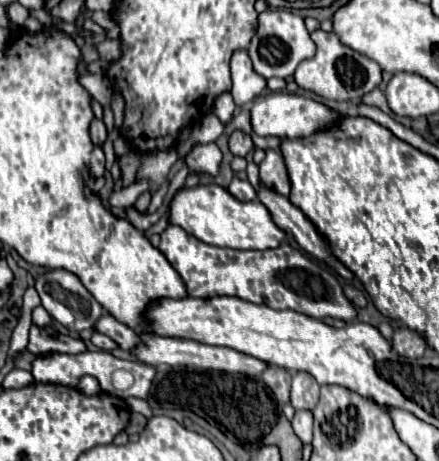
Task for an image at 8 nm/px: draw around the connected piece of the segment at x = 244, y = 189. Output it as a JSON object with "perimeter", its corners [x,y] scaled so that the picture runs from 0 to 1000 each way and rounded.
{"perimeter":[[[531,386],[531,395],[522,399],[522,416],[526,416],[540,434],[554,434],[554,438],[581,434],[581,412],[576,412],[576,403],[572,403],[563,390]]]}

